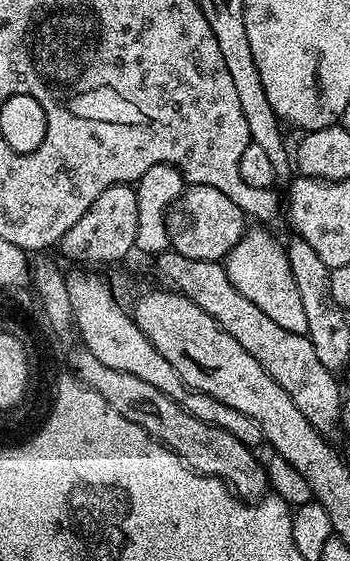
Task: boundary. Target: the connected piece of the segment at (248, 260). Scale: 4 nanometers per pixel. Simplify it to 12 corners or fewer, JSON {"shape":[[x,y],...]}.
{"shape":[[247,230],[225,257],[229,282],[277,326],[305,336],[286,247]]}

